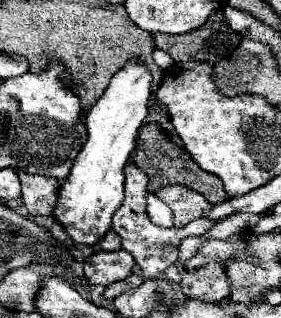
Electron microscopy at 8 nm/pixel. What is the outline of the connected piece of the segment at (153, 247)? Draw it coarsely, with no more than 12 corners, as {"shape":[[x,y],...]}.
{"shape":[[125,166],[125,200],[113,230],[147,278],[175,264],[183,238],[209,232],[197,218],[181,230],[147,216],[147,174]]}

